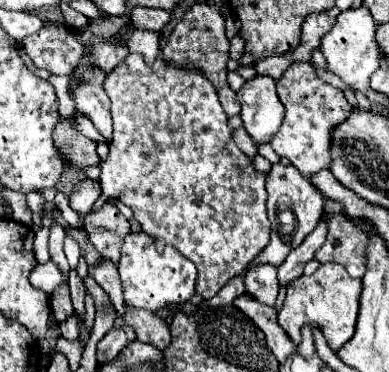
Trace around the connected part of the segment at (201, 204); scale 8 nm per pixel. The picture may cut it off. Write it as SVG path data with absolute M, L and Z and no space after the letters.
M129 54L127 60L123 60L123 64L115 66L115 70L111 70L107 74L107 80L103 84L109 100L111 100L111 114L113 114L113 140L109 144L109 156L107 160L101 162L101 190L103 194L95 202L90 212L99 210L104 202L109 198L117 198L119 202L123 202L125 206L129 206L135 214L135 220L141 224L143 232L147 236L151 236L155 240L155 246L159 250L163 250L165 244L177 248L185 258L189 258L197 270L199 270L199 278L197 278L197 294L203 298L203 300L209 300L211 296L215 296L231 278L243 274L243 270L247 270L247 266L251 264L251 260L255 256L259 256L259 252L267 246L269 242L269 234L271 234L271 222L267 218L267 206L265 206L265 174L259 174L253 170L253 164L251 164L251 158L247 158L237 146L235 142L231 140L231 128L227 124L227 114L223 112L221 104L219 104L219 98L215 96L215 88L211 86L211 82L199 74L197 70L189 68L189 70L183 70L183 68L175 68L175 66L167 66L163 62L163 56L159 54L159 58L153 62L153 66L147 66L145 60L139 56L139 54Z

